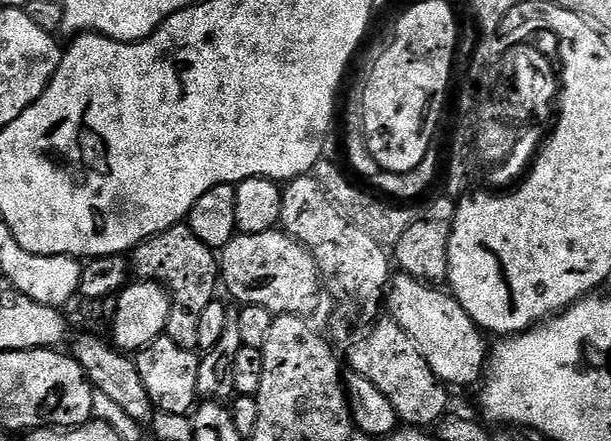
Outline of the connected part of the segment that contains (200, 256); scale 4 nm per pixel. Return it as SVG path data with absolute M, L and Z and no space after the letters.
M188 224L172 225L167 231L147 239L131 253L131 269L140 280L152 281L169 294L171 308L167 336L179 347L196 350L199 319L219 293L219 257L189 230Z

